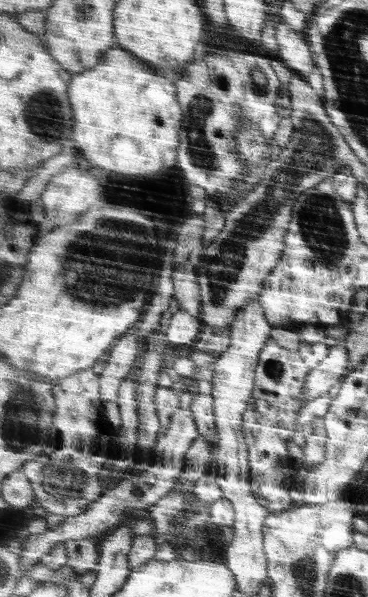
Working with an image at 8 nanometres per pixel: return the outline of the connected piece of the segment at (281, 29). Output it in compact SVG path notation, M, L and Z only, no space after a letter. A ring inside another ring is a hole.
M278 17L276 29L277 41L280 43L278 51L284 53L284 55L279 55L278 59L282 57L287 66L290 65L292 69L300 69L300 71L295 72L304 75L304 77L312 75L318 64L314 53L312 53L312 47L308 43L309 40L304 39L301 32L290 27L288 22L282 21Z

